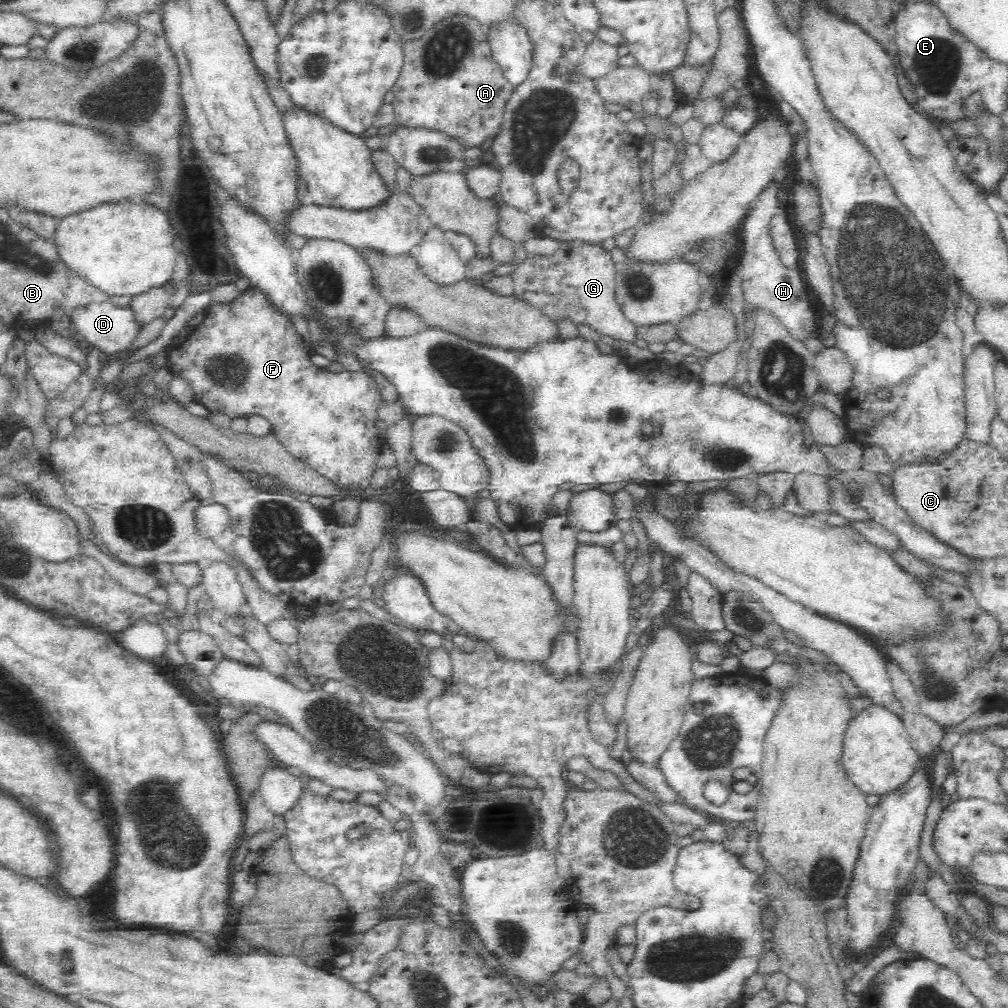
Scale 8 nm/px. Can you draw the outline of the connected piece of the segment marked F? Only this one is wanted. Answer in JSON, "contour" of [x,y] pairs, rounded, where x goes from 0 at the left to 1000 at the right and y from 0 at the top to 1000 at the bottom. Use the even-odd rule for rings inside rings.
{"contour":[[[246,286],[234,298],[226,302],[206,303],[201,309],[194,312],[190,317],[186,319],[165,346],[167,347],[167,363],[169,367],[173,371],[179,370],[190,378],[193,392],[196,394],[195,399],[202,401],[206,407],[224,409],[230,415],[233,414],[234,410],[238,409],[243,409],[246,413],[258,411],[269,419],[269,430],[280,439],[286,449],[303,458],[315,471],[325,475],[329,481],[343,487],[358,487],[367,480],[369,470],[375,464],[374,454],[377,444],[384,438],[384,427],[386,424],[386,421],[377,417],[373,411],[375,403],[380,399],[374,378],[363,368],[341,366],[339,369],[329,370],[313,363],[310,359],[305,340],[302,339],[302,336],[294,328],[294,324],[288,319],[287,313],[276,308],[260,287]]]}

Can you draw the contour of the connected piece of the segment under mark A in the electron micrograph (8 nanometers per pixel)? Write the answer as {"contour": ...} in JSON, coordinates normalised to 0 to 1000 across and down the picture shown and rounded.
{"contour":[[[461,13],[445,15],[438,20],[429,32],[419,35],[419,38],[402,41],[400,52],[401,65],[389,86],[392,92],[389,101],[393,114],[391,123],[399,121],[399,124],[433,126],[448,136],[462,137],[462,145],[465,147],[475,146],[483,136],[489,137],[493,133],[500,104],[508,93],[509,85],[488,58],[483,34],[473,18]]]}

